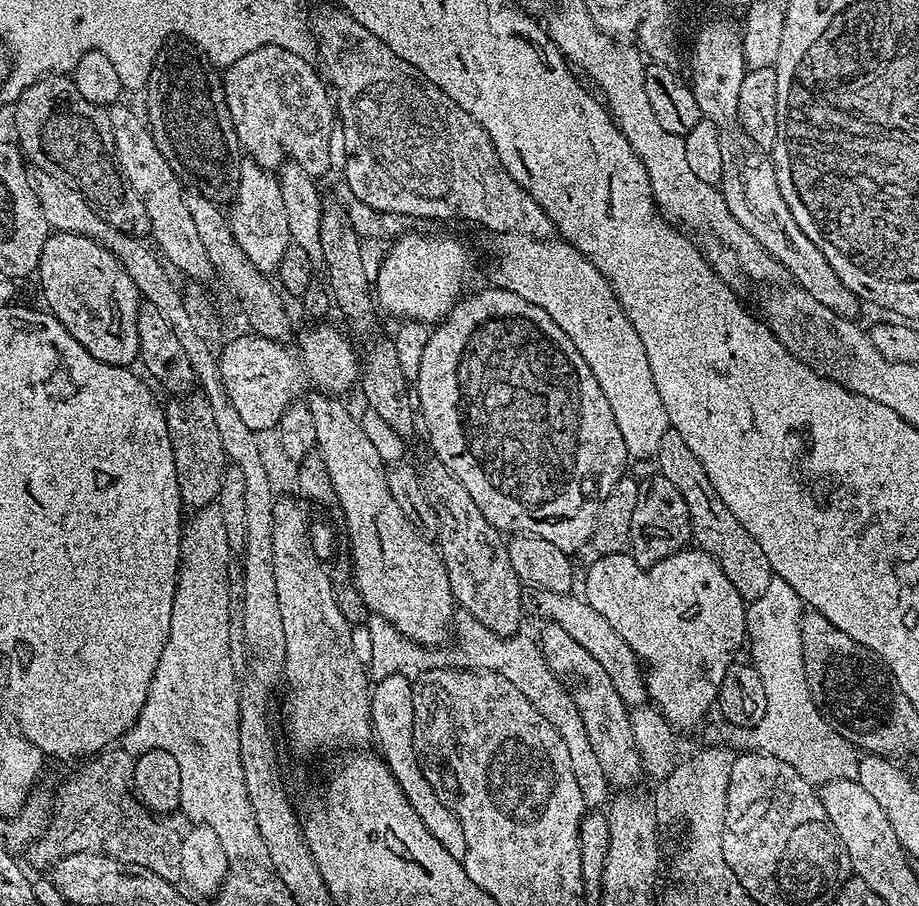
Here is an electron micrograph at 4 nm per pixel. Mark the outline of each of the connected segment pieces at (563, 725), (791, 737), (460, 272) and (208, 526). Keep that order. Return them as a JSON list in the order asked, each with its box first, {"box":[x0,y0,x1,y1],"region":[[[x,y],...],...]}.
[{"box":[454,610,610,806],"region":[[[460,610],[454,616],[454,640],[460,647],[455,663],[467,666],[472,670],[483,670],[485,672],[497,672],[506,678],[506,682],[514,682],[526,698],[562,734],[562,742],[566,742],[566,751],[570,753],[570,767],[574,770],[574,778],[578,778],[578,790],[582,790],[582,798],[585,805],[600,806],[609,799],[610,785],[606,774],[602,774],[602,765],[598,763],[598,757],[586,738],[586,726],[582,726],[582,718],[576,709],[576,703],[572,701],[569,689],[564,689],[565,684],[561,677],[554,675],[546,666],[546,658],[542,654],[539,643],[525,634],[515,636],[499,636],[494,630],[486,630],[482,622],[478,622],[466,611]]]},{"box":[731,575,861,786],"region":[[[773,575],[762,598],[751,601],[746,611],[746,640],[750,648],[752,644],[750,663],[758,670],[762,686],[766,689],[766,714],[762,714],[762,722],[749,729],[732,728],[731,747],[764,752],[779,758],[781,762],[786,762],[786,766],[794,766],[794,770],[798,770],[798,774],[802,774],[802,778],[813,786],[838,778],[856,779],[861,753],[846,738],[842,738],[834,726],[830,726],[828,719],[813,702],[810,686],[806,682],[800,596],[782,577]]]},{"box":[374,232,468,322],"region":[[[408,232],[387,249],[374,284],[374,299],[381,313],[397,312],[400,318],[439,322],[460,299],[467,268],[468,252],[454,237],[427,240],[420,232]]]},{"box":[122,506,264,862],"region":[[[209,506],[208,514],[201,514],[192,528],[192,536],[196,538],[200,546],[200,556],[192,560],[192,564],[180,564],[180,572],[176,575],[176,589],[174,590],[174,610],[170,610],[170,634],[166,638],[166,646],[162,650],[162,658],[158,658],[158,670],[154,670],[154,678],[150,682],[150,690],[146,698],[146,706],[142,706],[142,714],[134,722],[134,726],[122,737],[123,751],[135,758],[146,750],[161,748],[170,750],[174,759],[178,761],[178,767],[182,773],[182,802],[179,811],[188,817],[189,821],[199,822],[210,826],[214,834],[222,841],[222,850],[226,850],[229,861],[252,862],[256,855],[260,856],[264,851],[262,834],[258,830],[258,822],[254,820],[254,810],[250,806],[250,794],[246,794],[246,778],[242,770],[242,758],[240,757],[240,684],[238,683],[238,672],[232,665],[232,592],[228,589],[228,556],[230,557],[228,539],[226,538],[226,526],[222,522],[222,514],[219,507]]]}]

